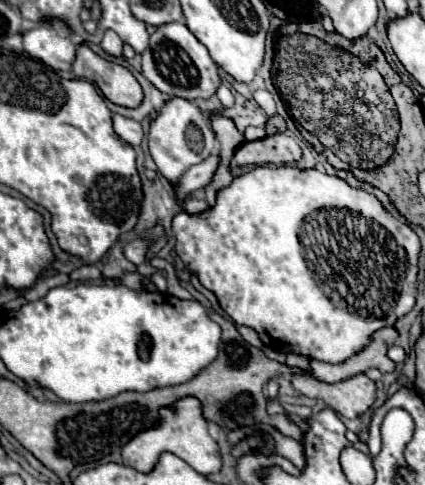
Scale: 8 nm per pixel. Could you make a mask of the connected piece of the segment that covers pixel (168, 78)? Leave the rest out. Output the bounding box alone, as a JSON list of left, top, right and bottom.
[141,23,221,101]

